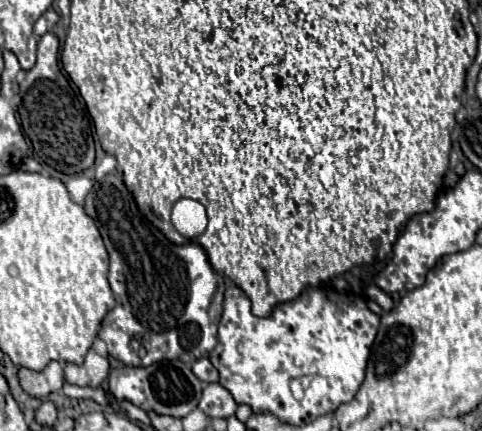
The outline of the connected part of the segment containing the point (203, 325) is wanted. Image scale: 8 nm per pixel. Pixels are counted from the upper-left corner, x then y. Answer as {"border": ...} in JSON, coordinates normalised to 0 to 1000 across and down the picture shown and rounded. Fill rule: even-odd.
{"border":[[[226,404],[197,422],[176,459],[176,492],[197,510],[218,575],[226,585],[226,659],[243,710],[218,733],[205,784],[222,798],[226,821],[263,849],[313,849],[334,835],[400,840],[421,831],[450,798],[450,752],[463,719],[463,640],[450,636],[413,566],[367,571],[351,561],[288,487],[247,404]]]}

